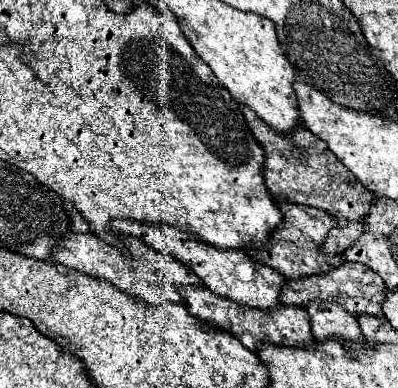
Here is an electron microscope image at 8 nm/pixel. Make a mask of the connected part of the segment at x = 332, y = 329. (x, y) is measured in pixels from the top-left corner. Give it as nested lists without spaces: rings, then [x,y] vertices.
[[[308,302],[306,312],[310,316],[310,326],[314,338],[330,338],[330,336],[340,336],[352,342],[360,342],[360,326],[358,320],[348,314],[342,306],[336,306],[334,302]]]

